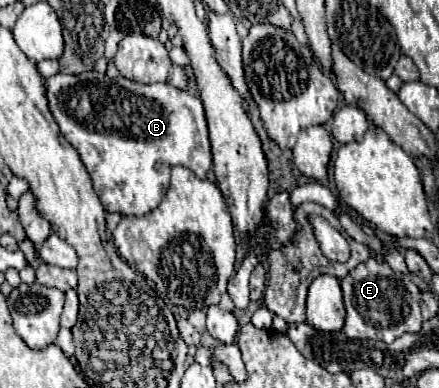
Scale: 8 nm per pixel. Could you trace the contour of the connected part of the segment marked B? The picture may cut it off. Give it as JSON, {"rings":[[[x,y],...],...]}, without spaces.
{"rings":[[[67,74],[45,78],[45,94],[49,110],[61,128],[61,134],[79,152],[79,158],[85,164],[93,188],[101,198],[105,210],[119,212],[123,216],[145,216],[153,208],[157,208],[167,194],[169,174],[173,166],[185,166],[193,170],[197,178],[207,178],[207,172],[213,164],[207,120],[199,96],[187,90],[179,90],[171,84],[137,84],[125,78],[121,82],[123,84],[119,88],[127,90],[133,110],[129,130],[121,134],[89,130],[61,108],[61,94],[71,88]]]}

